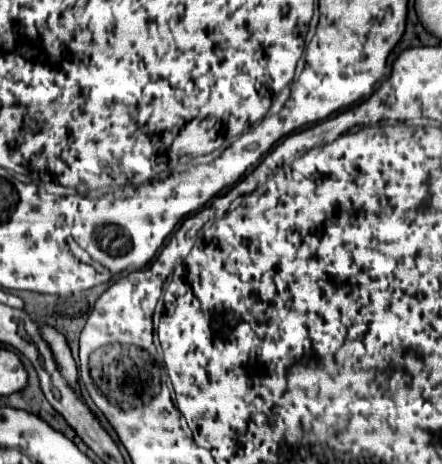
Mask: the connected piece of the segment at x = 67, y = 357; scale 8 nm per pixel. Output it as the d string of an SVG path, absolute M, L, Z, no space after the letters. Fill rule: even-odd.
M42 324L40 332L42 332L44 340L48 340L48 344L50 344L52 352L54 352L54 356L56 356L56 362L58 362L64 378L72 384L74 390L80 392L78 380L76 380L76 378L78 378L78 376L76 376L76 364L74 364L74 358L72 358L72 354L70 354L70 348L68 348L66 338L64 338L60 332L56 332L54 328L46 326L46 324Z

